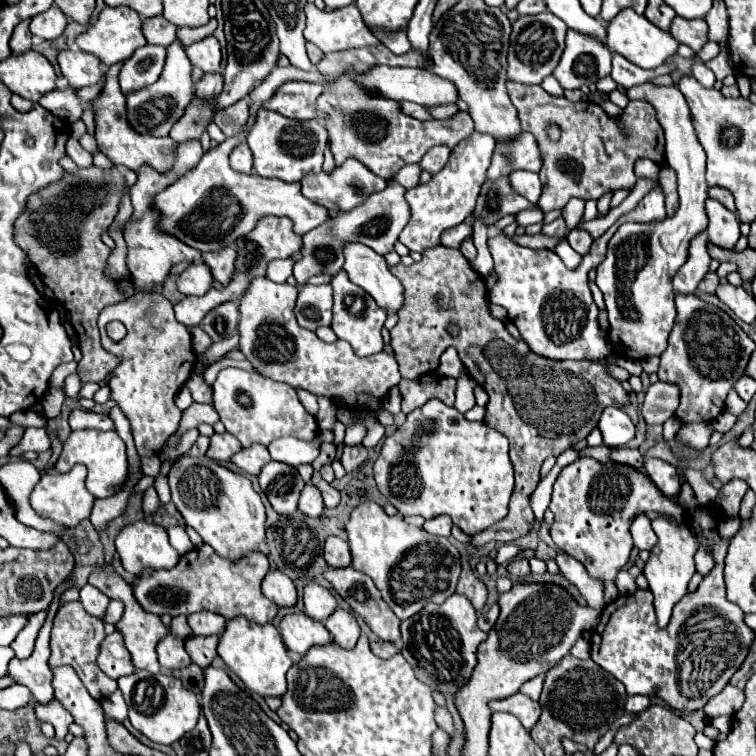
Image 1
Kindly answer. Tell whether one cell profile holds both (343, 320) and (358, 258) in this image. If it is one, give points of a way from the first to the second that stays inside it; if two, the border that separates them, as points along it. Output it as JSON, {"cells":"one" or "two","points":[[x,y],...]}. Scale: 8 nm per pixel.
{"cells":"two","points":[[342,269],[346,271],[347,277],[356,286],[367,292],[376,301],[376,304],[386,311],[387,315]]}

